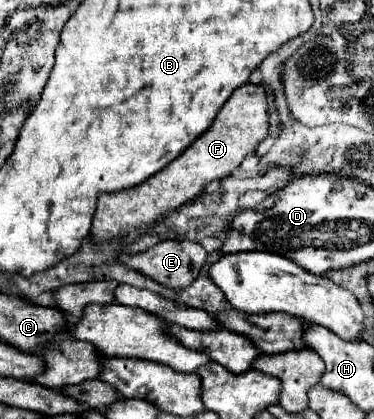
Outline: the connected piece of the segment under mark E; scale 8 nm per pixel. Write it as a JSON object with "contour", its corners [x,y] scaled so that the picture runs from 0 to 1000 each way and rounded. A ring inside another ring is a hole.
{"contour":[[[441,573],[441,578],[414,582],[404,597],[388,597],[372,606],[313,606],[307,611],[307,621],[329,625],[329,635],[340,635],[361,649],[377,649],[377,654],[398,659],[404,668],[414,668],[447,687],[463,687],[463,692],[500,687],[532,659],[532,644],[543,640],[548,616],[553,616],[548,592],[537,582],[505,578],[505,573]]]}

